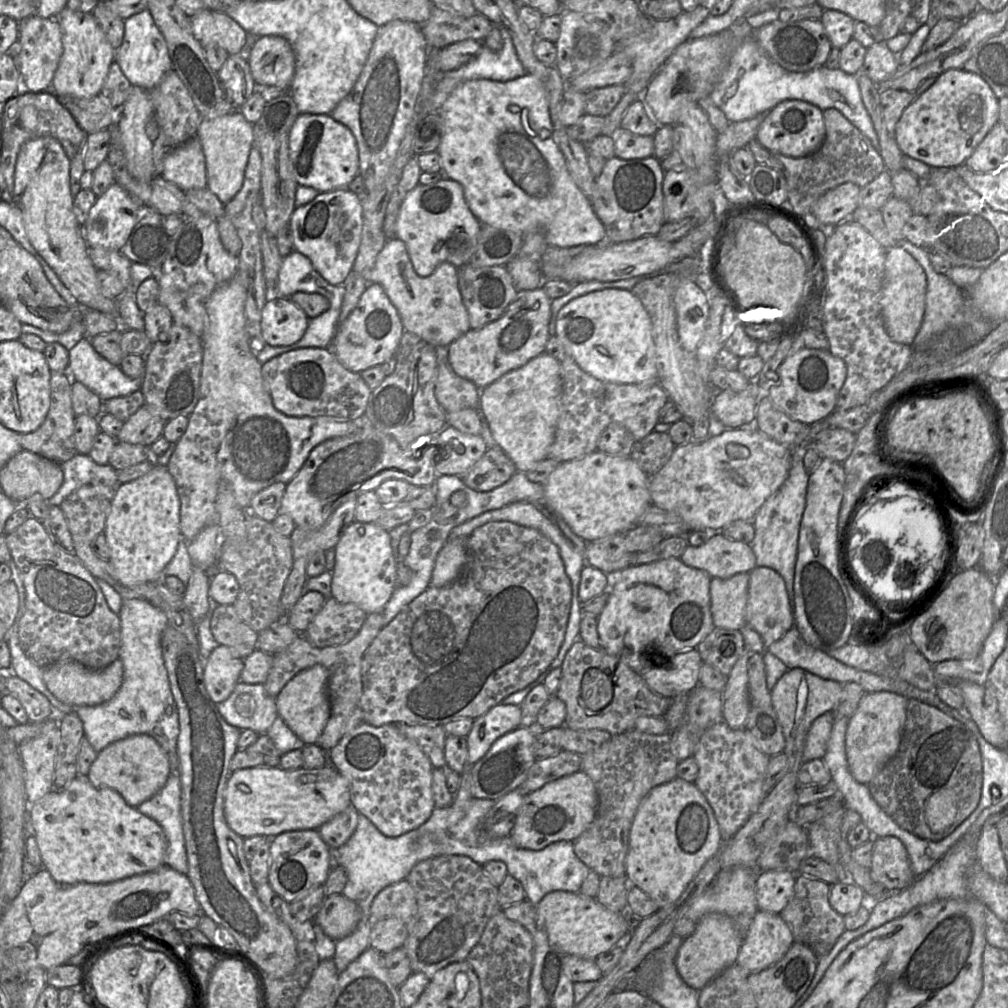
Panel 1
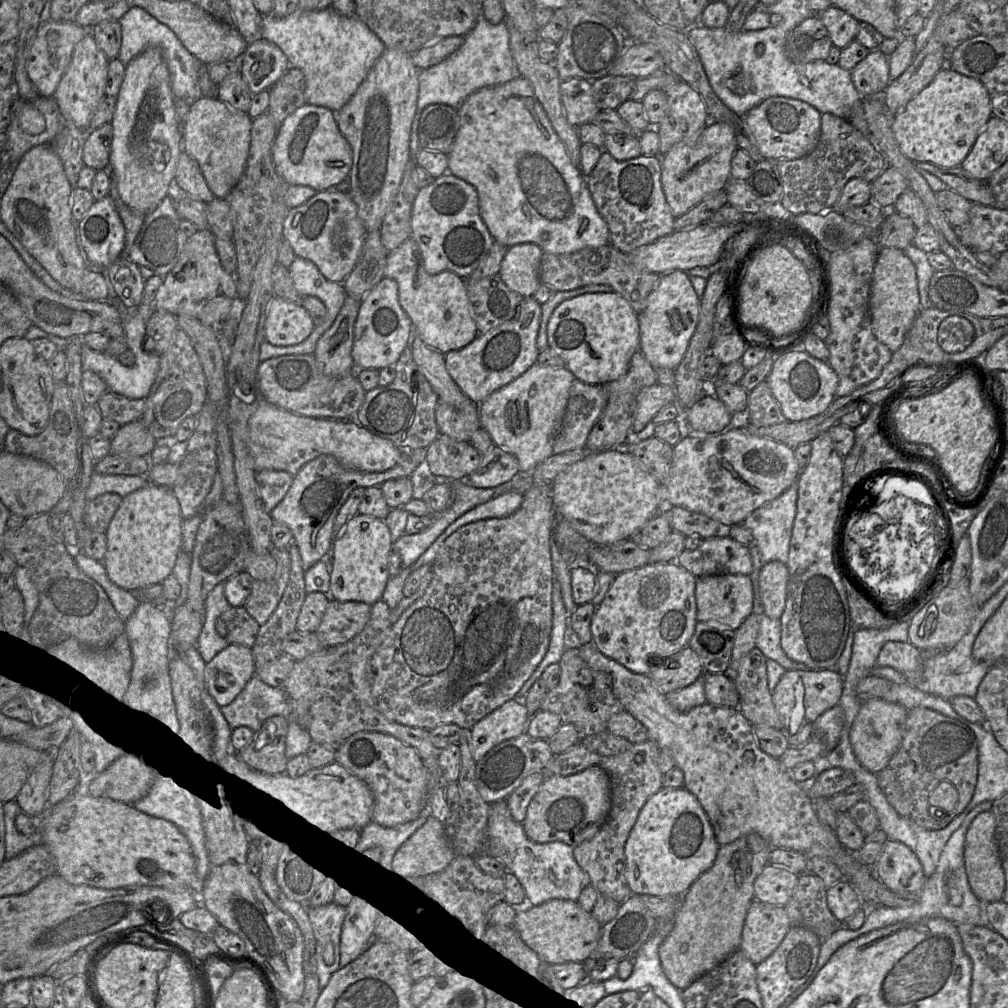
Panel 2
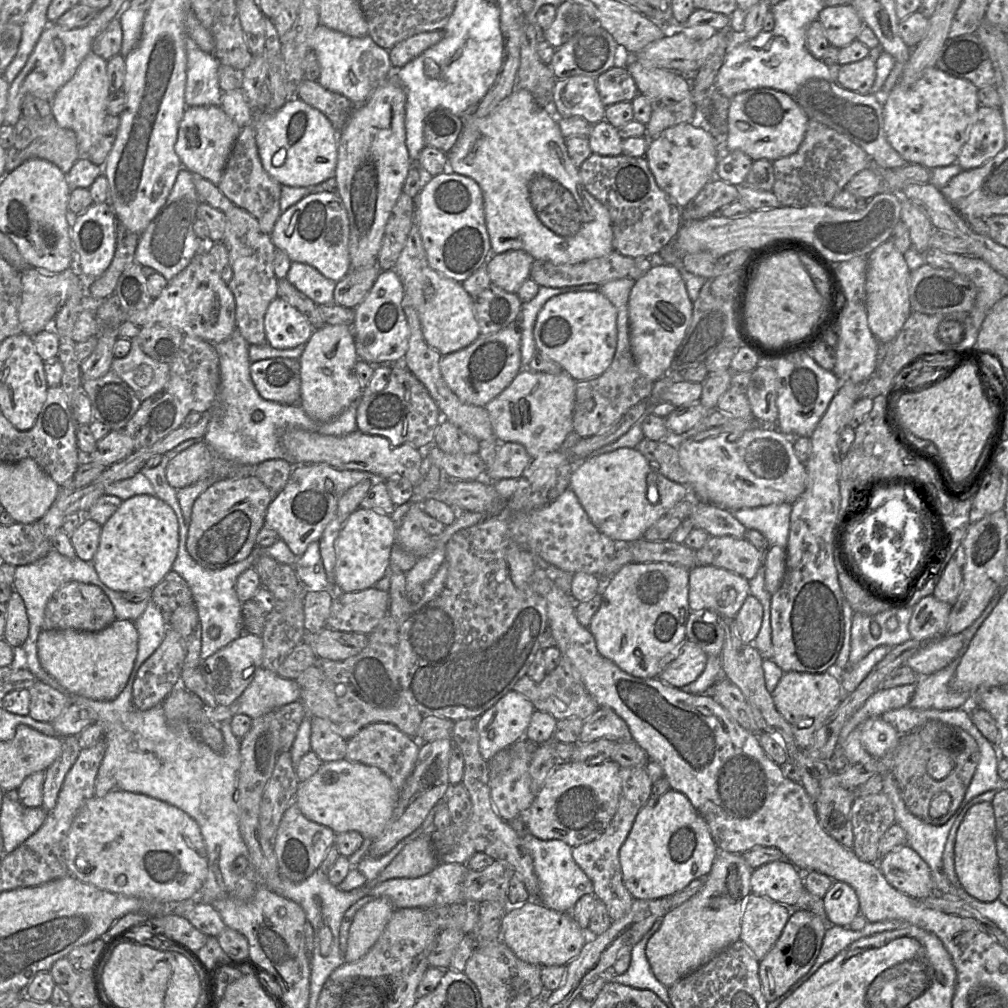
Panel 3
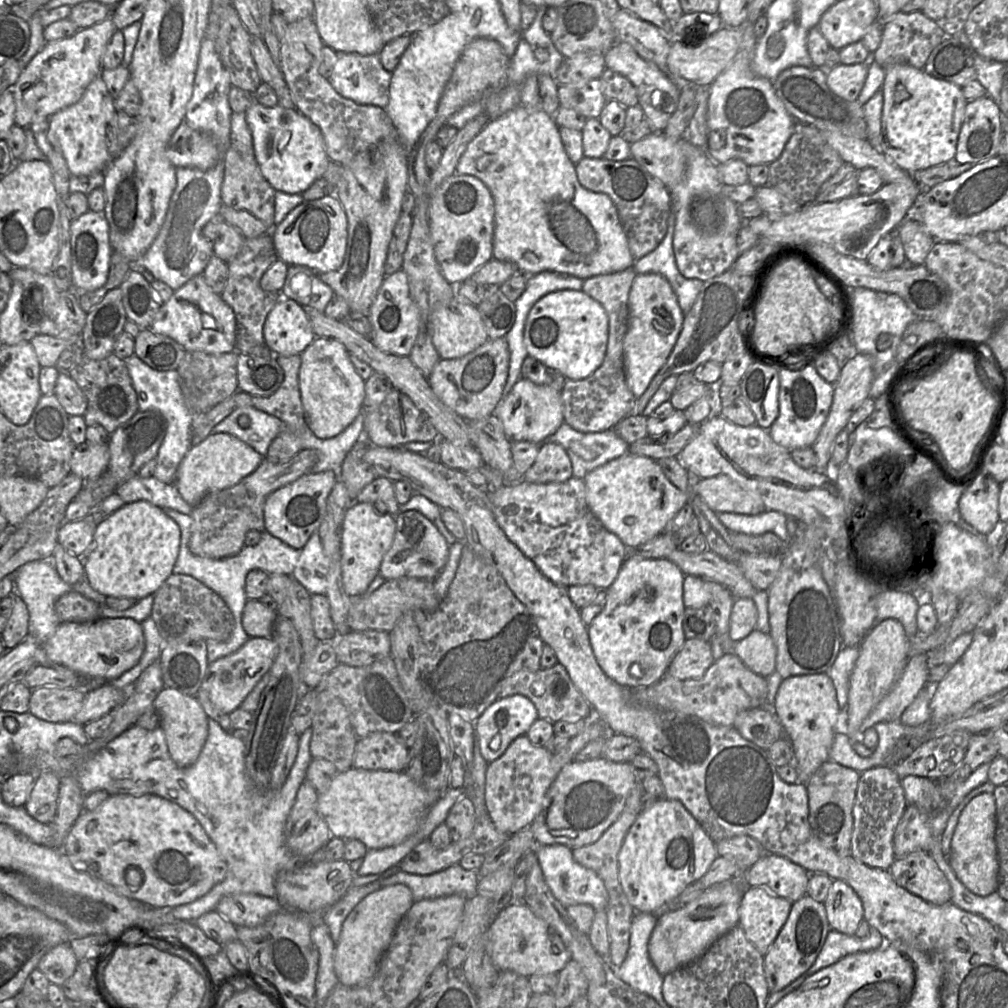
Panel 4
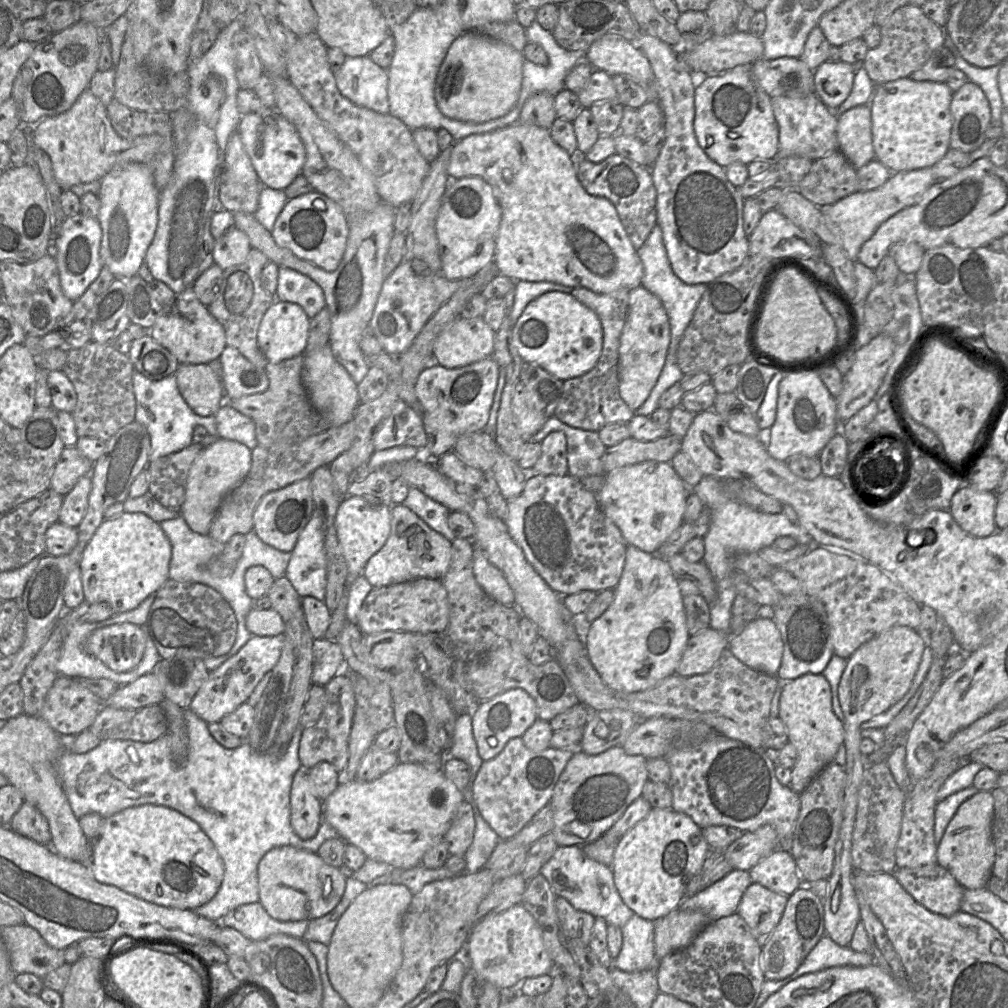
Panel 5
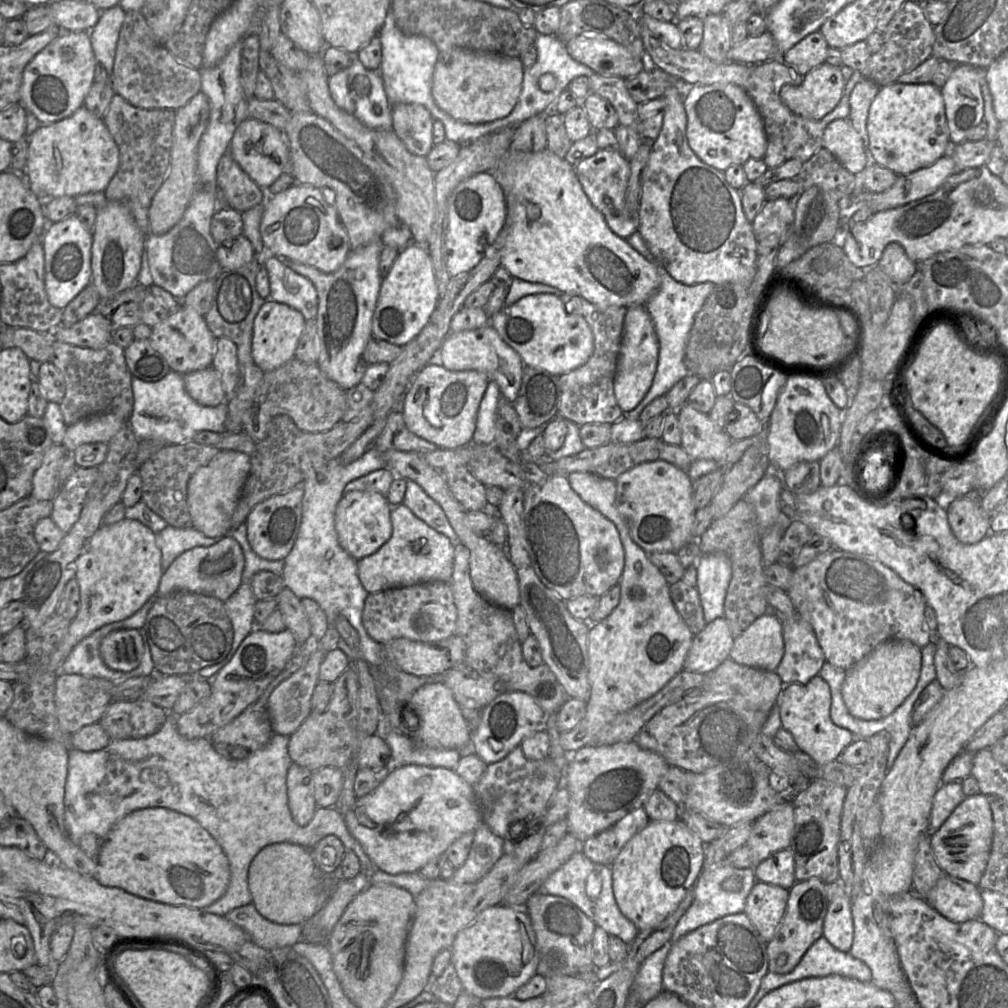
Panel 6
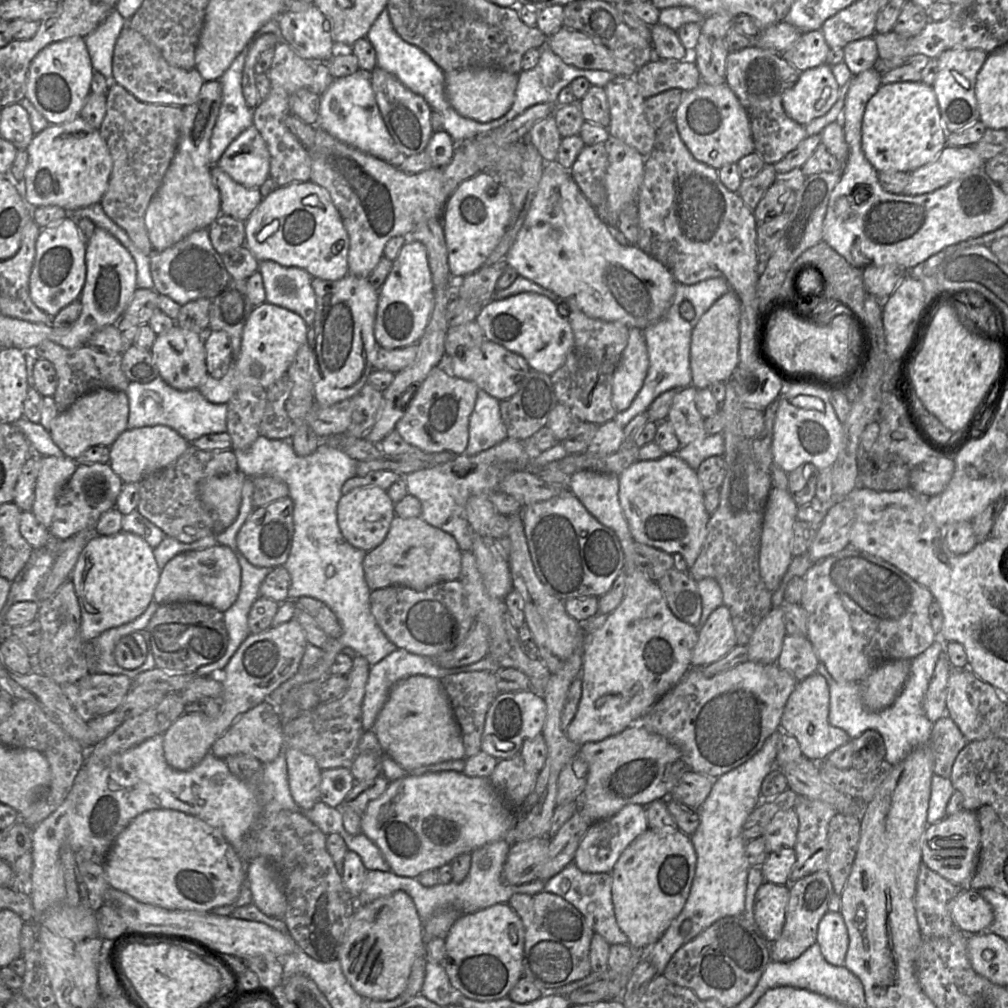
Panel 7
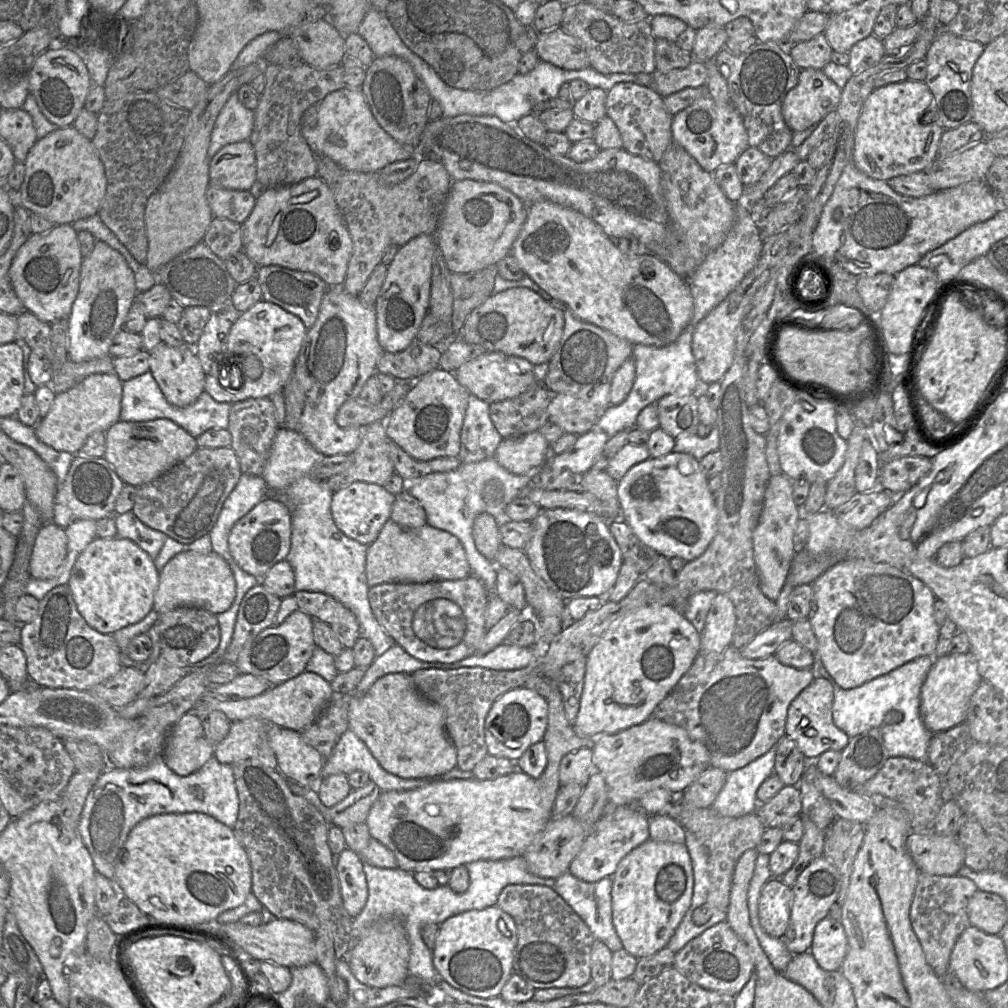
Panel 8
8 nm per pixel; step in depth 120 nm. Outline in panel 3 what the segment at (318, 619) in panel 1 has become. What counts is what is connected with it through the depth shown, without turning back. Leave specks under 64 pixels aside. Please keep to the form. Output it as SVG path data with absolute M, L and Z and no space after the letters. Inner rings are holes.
M374 587L356 592L336 591L327 627L342 632L369 634L389 614L390 596Z

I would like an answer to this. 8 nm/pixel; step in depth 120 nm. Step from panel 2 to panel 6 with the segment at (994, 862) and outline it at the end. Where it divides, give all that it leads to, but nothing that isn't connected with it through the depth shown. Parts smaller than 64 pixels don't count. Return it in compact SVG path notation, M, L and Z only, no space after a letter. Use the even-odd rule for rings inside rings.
M977 793L966 797L942 826L931 834L931 848L943 874L977 885L990 855L993 837L993 816L989 797Z

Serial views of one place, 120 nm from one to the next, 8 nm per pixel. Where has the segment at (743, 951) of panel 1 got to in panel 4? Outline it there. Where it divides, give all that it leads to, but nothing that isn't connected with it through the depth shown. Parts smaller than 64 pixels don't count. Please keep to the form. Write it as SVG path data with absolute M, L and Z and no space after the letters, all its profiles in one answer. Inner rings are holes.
M747 887L738 909L738 925L764 956L789 915L791 902L759 887Z

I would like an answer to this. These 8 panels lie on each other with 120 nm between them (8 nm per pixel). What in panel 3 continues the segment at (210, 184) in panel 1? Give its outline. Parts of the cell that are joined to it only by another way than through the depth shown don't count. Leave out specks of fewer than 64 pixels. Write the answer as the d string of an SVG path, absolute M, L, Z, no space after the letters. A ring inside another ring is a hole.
M221 106L186 107L175 143L175 151L183 168L217 186L241 130Z

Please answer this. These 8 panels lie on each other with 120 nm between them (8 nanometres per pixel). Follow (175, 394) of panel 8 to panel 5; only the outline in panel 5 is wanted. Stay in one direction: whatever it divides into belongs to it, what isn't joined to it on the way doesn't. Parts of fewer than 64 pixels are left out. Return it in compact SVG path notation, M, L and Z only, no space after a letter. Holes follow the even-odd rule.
M192 288L177 294L174 301L164 310L149 330L151 337L169 350L180 364L207 364L217 360L226 344L223 326L210 314Z

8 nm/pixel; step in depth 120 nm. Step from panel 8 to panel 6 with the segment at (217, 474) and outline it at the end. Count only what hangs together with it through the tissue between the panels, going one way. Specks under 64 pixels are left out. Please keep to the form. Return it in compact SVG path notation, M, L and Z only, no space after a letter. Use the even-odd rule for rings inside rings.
M194 441L184 444L163 445L136 471L142 480L141 501L162 517L169 526L176 528L192 527L187 505L188 482L197 469L207 465L220 451L215 446L202 445Z

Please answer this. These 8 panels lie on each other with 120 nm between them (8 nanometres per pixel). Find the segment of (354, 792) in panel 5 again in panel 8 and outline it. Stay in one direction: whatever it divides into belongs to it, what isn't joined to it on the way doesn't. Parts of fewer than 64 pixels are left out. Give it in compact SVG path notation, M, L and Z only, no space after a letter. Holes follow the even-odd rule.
M515 768L494 779L450 779L407 791L383 791L366 820L371 836L394 854L398 867L408 872L454 869L473 861L499 861L522 856L542 831L552 812L542 806L536 779Z

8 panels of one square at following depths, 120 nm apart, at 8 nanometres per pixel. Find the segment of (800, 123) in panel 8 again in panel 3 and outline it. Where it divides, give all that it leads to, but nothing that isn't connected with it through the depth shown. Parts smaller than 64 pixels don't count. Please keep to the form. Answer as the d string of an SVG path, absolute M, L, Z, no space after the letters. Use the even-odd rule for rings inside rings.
M869 56L858 62L835 68L835 82L841 87L861 95L869 94L875 77L876 62Z

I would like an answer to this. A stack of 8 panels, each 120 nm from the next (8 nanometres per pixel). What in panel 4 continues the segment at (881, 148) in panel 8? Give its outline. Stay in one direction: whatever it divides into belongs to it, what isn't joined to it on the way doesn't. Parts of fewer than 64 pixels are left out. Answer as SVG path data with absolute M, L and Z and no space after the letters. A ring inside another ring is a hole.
M907 64L885 67L882 84L882 152L901 169L914 173L955 158L967 99L962 87Z

